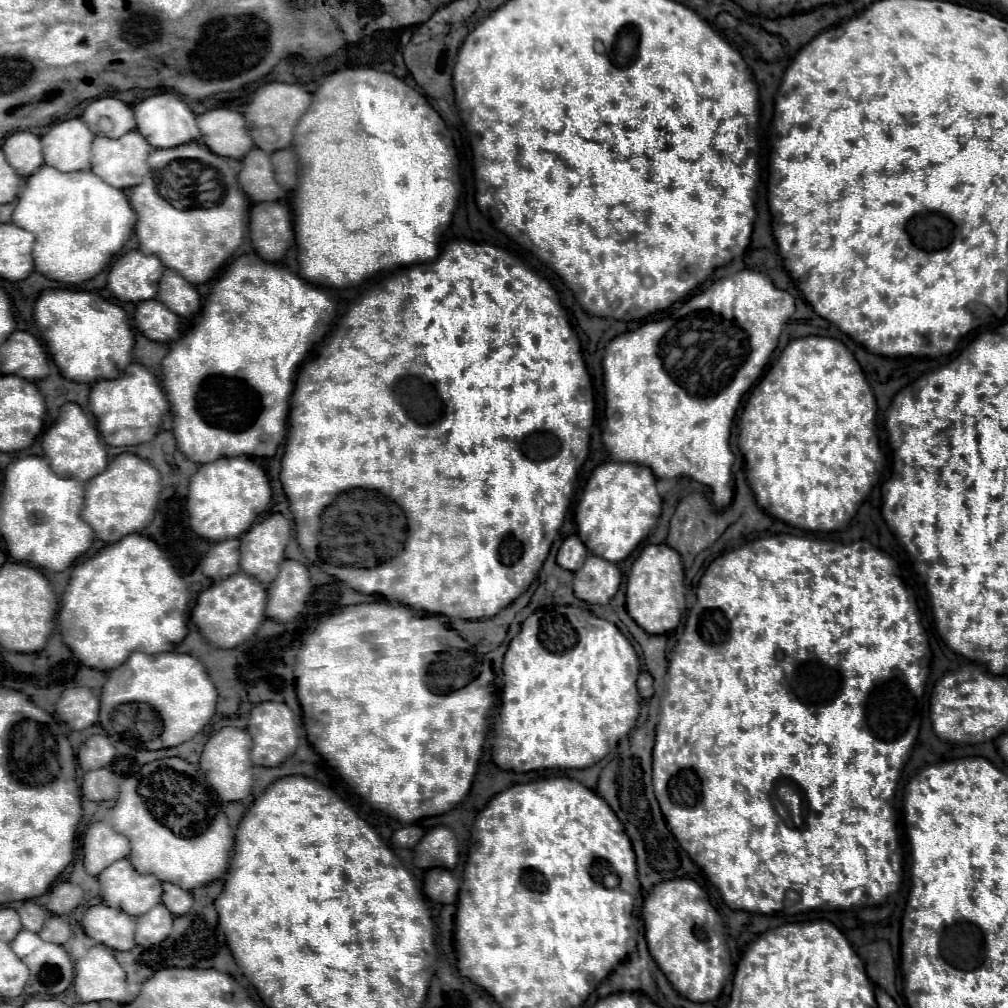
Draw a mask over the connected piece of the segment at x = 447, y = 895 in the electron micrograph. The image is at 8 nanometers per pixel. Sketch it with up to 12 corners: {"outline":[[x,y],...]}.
{"outline":[[430,869],[424,893],[438,903],[456,903],[458,881],[448,869]]}

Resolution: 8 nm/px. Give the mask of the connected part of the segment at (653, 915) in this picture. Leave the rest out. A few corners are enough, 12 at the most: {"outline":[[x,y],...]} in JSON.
{"outline":[[696,881],[658,883],[642,919],[680,995],[720,996],[735,966]]}

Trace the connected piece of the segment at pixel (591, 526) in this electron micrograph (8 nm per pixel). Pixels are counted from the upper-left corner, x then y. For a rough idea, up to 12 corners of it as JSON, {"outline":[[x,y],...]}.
{"outline":[[598,465],[576,507],[578,537],[618,563],[656,527],[650,467]]}

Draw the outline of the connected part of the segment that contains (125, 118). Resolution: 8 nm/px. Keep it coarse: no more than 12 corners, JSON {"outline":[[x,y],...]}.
{"outline":[[116,97],[90,101],[82,113],[96,133],[118,139],[134,129],[132,109]]}

